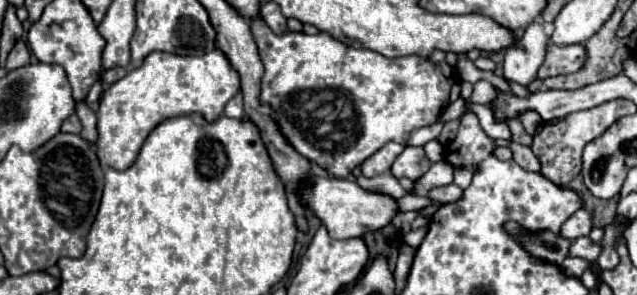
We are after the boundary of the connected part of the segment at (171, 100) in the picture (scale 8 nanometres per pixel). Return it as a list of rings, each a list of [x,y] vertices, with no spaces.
[[[219,46],[201,56],[153,52],[139,68],[129,70],[129,74],[105,90],[97,112],[97,156],[103,166],[125,170],[135,162],[145,138],[159,122],[189,114],[201,114],[207,122],[215,122],[239,90],[237,70]]]

